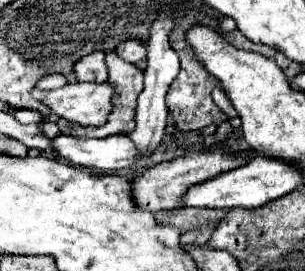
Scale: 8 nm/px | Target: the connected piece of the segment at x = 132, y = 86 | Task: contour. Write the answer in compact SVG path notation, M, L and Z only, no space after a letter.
M106 52L106 64L108 64L108 72L110 72L110 78L108 82L114 86L114 100L112 100L112 112L108 116L108 122L100 128L84 128L84 126L74 126L72 122L68 120L58 120L58 126L64 134L74 134L78 138L86 138L86 136L94 136L94 138L102 138L102 136L110 136L110 134L130 134L136 124L134 124L134 114L136 114L136 100L138 100L138 94L142 92L142 84L144 84L144 72L140 72L134 64L130 62L124 62L118 54L114 52Z

